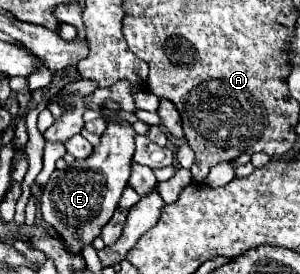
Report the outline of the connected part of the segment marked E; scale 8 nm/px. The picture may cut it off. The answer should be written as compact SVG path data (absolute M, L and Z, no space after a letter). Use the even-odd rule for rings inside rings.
M106 122L108 128L90 158L76 160L64 170L54 170L42 190L40 212L46 224L50 224L62 236L70 252L80 252L84 244L90 244L100 234L102 226L112 218L130 178L136 132L126 122Z

